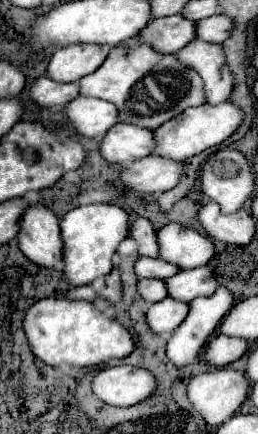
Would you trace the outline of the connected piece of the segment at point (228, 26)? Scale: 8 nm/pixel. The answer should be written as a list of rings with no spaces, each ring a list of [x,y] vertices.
[[[210,16],[198,22],[198,40],[222,44],[232,36],[234,30],[234,20],[230,16]]]

